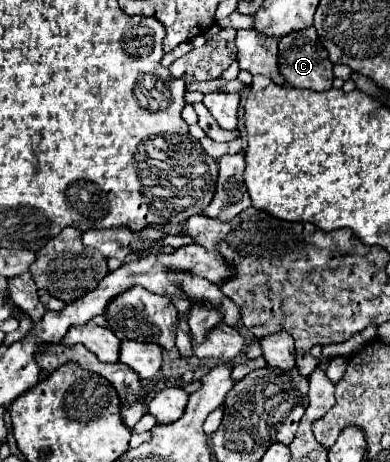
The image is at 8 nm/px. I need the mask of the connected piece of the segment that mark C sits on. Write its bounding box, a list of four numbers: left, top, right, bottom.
[279,27,333,91]

